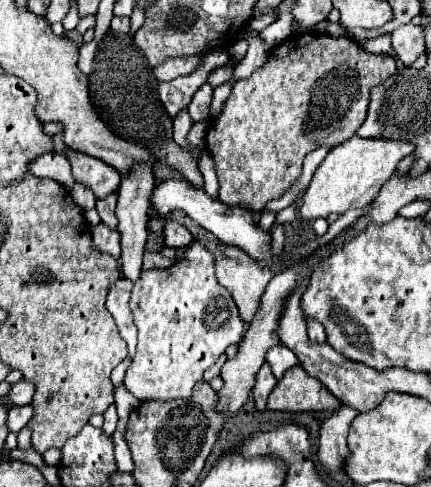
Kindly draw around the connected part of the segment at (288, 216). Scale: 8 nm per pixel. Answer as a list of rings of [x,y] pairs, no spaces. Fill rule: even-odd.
[[[293,203],[290,206],[288,206],[287,208],[278,212],[276,214],[276,220],[275,220],[272,228],[279,224],[284,224],[287,222],[294,223],[295,221],[297,221],[297,213],[295,213],[295,207],[296,207],[296,205],[295,205],[295,203]]]

